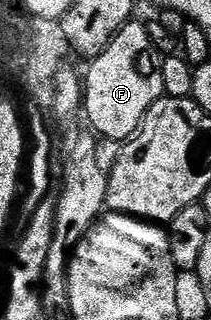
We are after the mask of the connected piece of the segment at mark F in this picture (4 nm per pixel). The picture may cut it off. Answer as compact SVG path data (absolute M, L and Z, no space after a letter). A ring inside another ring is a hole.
M130 20L104 52L88 63L89 71L83 74L83 118L85 114L100 137L120 143L132 138L145 113L165 94L159 58L153 55L153 46L155 42L149 37L148 29L137 20Z

